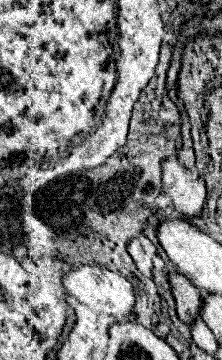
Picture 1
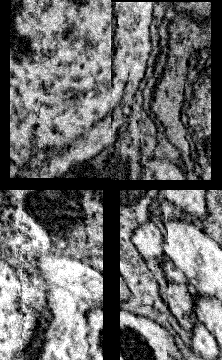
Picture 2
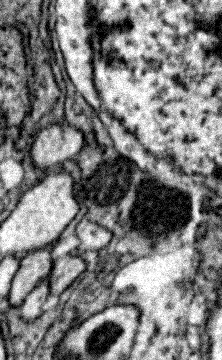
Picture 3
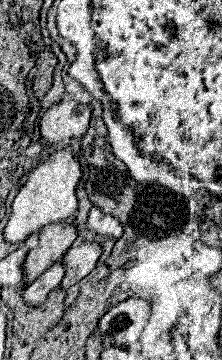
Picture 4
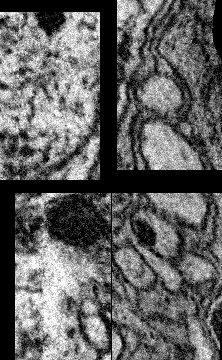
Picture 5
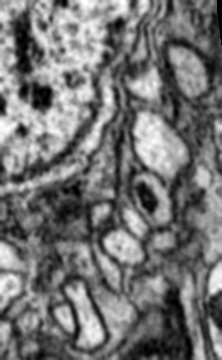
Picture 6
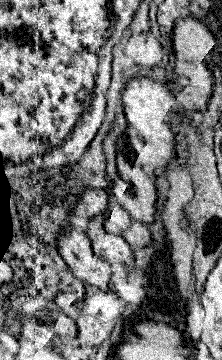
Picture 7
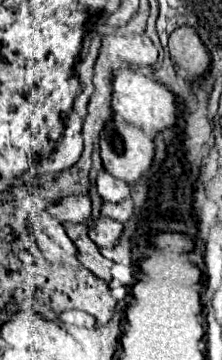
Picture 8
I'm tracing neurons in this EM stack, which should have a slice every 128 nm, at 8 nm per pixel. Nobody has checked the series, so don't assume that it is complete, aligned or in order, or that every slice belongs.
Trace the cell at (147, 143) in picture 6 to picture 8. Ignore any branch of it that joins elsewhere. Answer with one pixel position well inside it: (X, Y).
(144, 102)

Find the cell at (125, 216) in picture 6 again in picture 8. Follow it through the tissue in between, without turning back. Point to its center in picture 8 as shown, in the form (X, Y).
(109, 189)

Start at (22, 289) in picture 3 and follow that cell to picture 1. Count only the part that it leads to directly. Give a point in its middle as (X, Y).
(219, 317)

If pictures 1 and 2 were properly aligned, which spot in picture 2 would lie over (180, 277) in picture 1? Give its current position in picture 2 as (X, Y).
(189, 298)

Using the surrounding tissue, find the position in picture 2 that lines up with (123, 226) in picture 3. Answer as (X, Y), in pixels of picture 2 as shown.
(91, 224)

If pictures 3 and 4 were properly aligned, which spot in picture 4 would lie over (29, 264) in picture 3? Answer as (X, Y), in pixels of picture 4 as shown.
(27, 267)

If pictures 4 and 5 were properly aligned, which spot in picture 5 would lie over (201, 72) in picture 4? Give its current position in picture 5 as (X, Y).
(7, 83)

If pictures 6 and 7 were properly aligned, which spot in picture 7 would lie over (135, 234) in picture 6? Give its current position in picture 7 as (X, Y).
(129, 248)

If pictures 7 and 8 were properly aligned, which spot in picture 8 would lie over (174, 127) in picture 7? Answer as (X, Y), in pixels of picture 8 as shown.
(182, 114)

